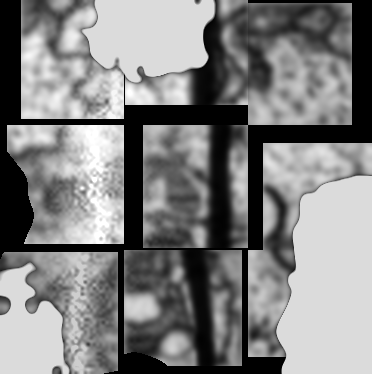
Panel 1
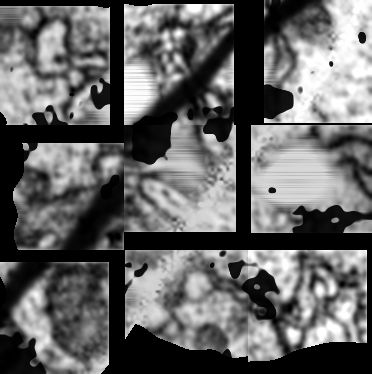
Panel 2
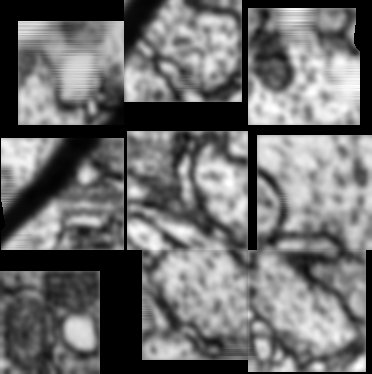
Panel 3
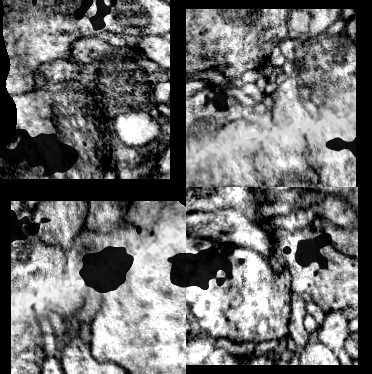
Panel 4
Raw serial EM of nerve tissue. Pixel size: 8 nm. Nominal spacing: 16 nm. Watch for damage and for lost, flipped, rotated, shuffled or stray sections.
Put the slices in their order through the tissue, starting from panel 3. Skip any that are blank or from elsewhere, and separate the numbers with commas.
3, 2, 1, 4

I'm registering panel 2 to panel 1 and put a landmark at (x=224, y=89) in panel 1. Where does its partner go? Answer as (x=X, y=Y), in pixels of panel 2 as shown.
(x=273, y=73)

